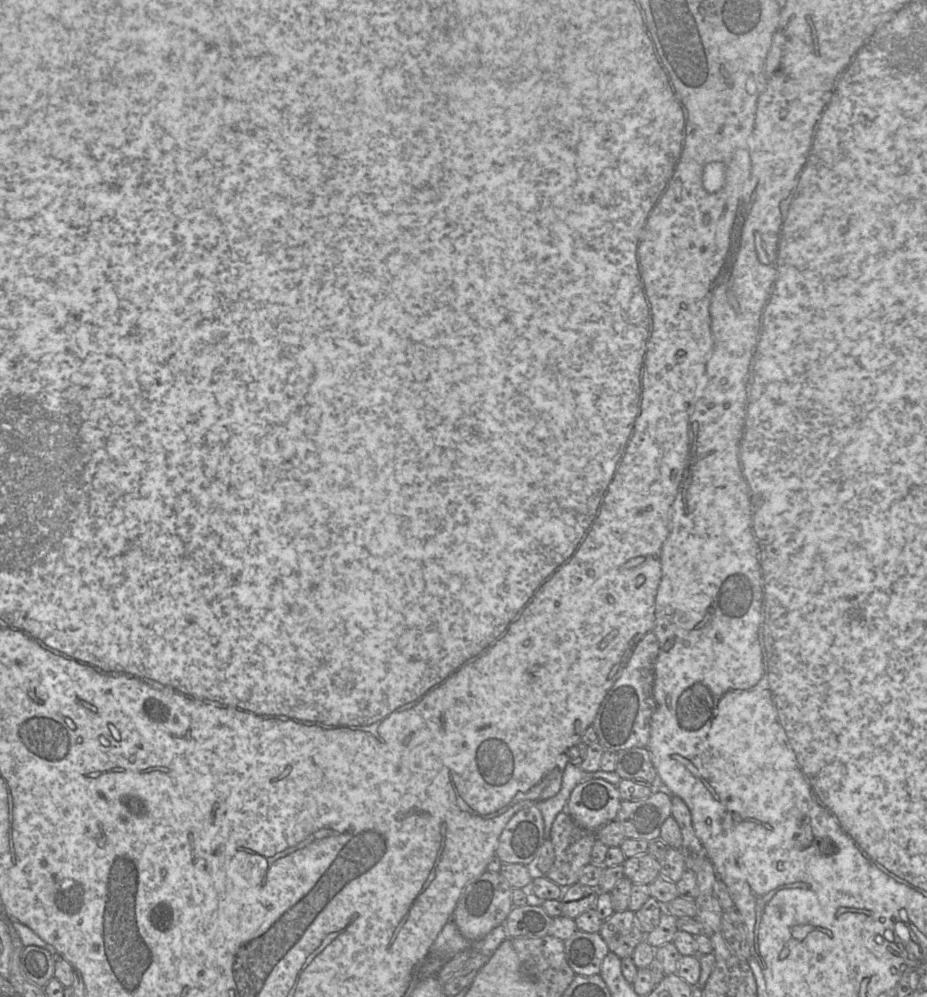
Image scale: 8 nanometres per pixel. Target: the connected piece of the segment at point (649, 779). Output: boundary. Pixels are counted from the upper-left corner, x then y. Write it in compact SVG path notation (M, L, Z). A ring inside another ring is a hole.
M632 747L617 752L615 772L622 779L642 779L654 788L660 788L658 773L652 763L647 747Z

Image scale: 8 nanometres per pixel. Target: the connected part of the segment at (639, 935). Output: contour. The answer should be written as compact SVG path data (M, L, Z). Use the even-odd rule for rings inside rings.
M627 909L623 912L614 912L604 920L599 934L610 952L615 953L622 959L632 958L635 947L646 940L648 933L641 930L635 912Z

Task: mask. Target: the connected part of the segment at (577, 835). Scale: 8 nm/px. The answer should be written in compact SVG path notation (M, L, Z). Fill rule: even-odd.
M565 810L556 816L551 828L550 840L554 848L554 863L545 876L562 888L578 883L582 869L590 864L596 833L579 826Z

